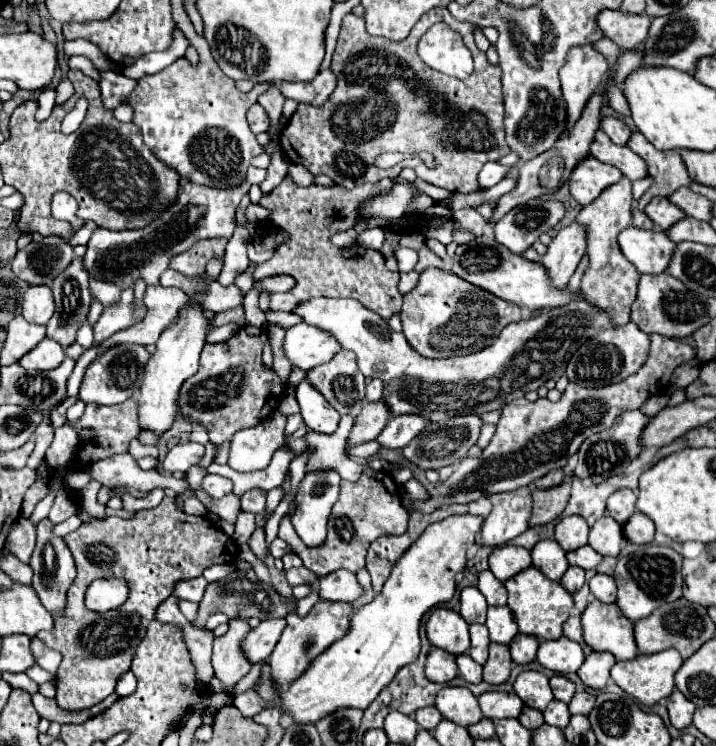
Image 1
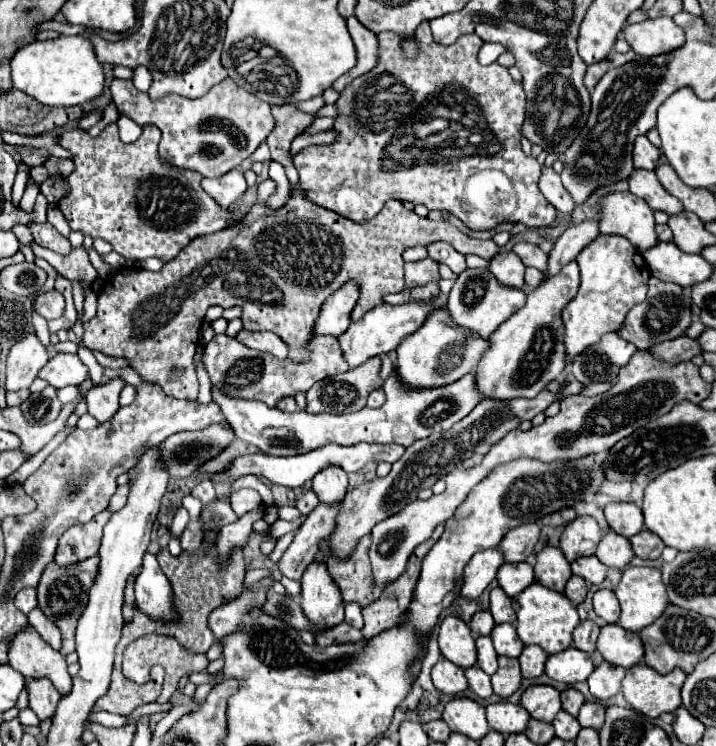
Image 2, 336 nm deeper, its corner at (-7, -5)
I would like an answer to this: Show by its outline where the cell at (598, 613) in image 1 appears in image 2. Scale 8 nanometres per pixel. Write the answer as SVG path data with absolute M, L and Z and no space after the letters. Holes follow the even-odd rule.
M615 623L601 627L599 639L597 639L597 651L611 665L619 665L625 669L643 661L643 643L639 635Z

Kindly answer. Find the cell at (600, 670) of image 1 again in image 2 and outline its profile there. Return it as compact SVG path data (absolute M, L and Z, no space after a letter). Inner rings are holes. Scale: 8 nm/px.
M603 661L599 667L595 667L595 671L587 679L591 695L597 699L609 699L609 697L617 695L621 691L623 675L625 675L623 667Z

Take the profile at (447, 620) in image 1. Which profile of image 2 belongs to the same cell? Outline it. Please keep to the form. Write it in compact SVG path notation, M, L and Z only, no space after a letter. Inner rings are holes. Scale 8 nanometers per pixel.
M445 617L439 625L439 647L445 659L467 669L477 661L475 639L471 629L459 617Z

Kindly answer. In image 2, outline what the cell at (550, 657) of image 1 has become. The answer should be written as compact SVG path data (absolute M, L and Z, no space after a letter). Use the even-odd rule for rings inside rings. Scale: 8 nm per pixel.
M569 647L557 655L549 655L545 663L545 673L561 683L573 685L577 681L587 681L593 671L593 663L589 653L579 651L577 647Z

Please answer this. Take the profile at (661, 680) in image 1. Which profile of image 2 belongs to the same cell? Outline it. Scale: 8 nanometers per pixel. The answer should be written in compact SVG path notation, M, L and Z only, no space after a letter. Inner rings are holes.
M637 663L627 669L621 691L633 709L647 717L659 717L681 705L683 681L685 673L681 669L661 675L645 663Z

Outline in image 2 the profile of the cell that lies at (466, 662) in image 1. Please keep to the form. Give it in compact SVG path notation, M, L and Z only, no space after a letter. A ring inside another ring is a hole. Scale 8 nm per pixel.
M473 665L473 667L465 669L465 677L467 677L467 681L469 681L469 687L471 687L479 697L483 697L483 699L491 697L493 691L491 691L489 675L487 675L483 669L479 669L477 665Z

